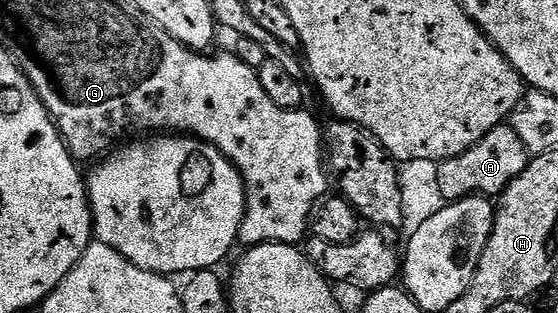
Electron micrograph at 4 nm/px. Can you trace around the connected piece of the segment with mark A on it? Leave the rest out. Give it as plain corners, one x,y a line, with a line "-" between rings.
514,124
499,125
493,131
489,131
485,139
469,147
469,151
453,159
438,162
441,195
447,203
460,201
466,197
498,198
500,193
507,190
509,183
513,183
513,179
517,179
517,175
525,171
528,160
528,147
515,130

